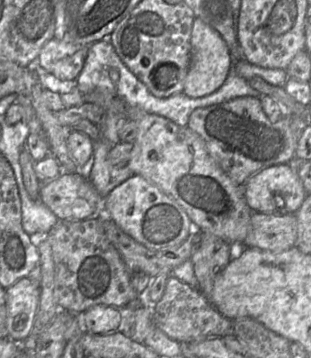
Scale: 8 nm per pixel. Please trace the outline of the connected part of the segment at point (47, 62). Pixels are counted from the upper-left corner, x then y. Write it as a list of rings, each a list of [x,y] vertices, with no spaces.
[[[53,37],[41,48],[37,66],[59,80],[74,81],[84,66],[88,47]]]

